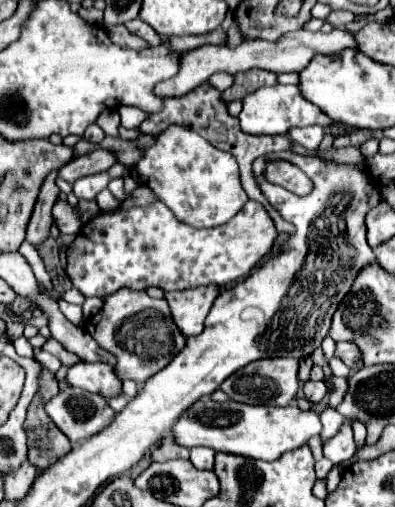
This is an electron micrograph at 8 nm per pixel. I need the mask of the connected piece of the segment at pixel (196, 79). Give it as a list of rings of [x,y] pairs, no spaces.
[[[334,27],[330,33],[322,33],[322,31],[312,33],[312,31],[300,29],[300,31],[294,31],[294,33],[282,35],[278,41],[246,39],[236,49],[230,49],[228,45],[202,45],[198,49],[190,49],[190,51],[184,53],[184,61],[180,61],[180,73],[176,77],[156,85],[156,93],[160,93],[160,97],[180,97],[182,93],[190,93],[198,85],[208,81],[210,75],[220,73],[220,71],[228,71],[230,75],[234,75],[236,71],[248,71],[248,69],[254,69],[254,67],[266,69],[266,71],[272,71],[272,73],[304,71],[308,67],[308,63],[314,59],[316,53],[334,55],[334,53],[340,53],[344,49],[358,49],[356,33],[348,31],[346,27]]]

